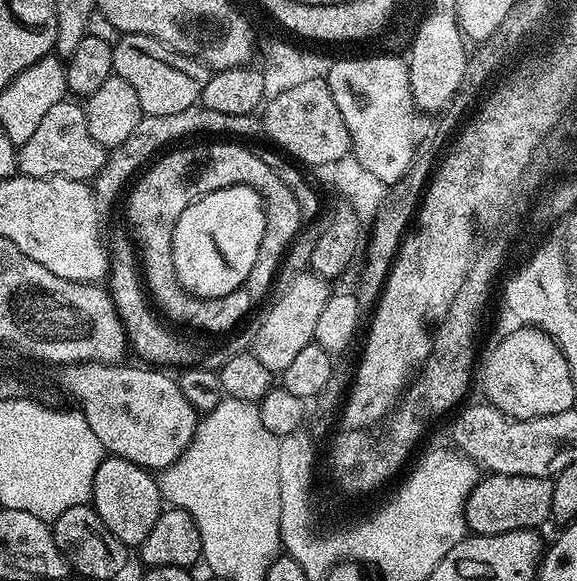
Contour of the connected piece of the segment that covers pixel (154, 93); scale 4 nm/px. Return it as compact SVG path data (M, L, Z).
M139 33L119 36L112 48L113 75L124 79L136 91L139 107L145 116L172 115L175 111L184 111L184 107L199 104L208 76L208 70L202 62L177 53L175 49L169 49L154 37Z

